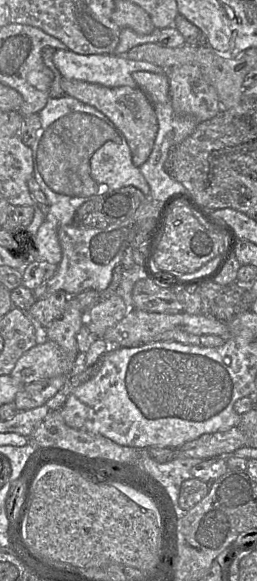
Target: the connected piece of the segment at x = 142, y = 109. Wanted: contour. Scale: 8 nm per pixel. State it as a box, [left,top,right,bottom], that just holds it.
[61,77,158,167]

